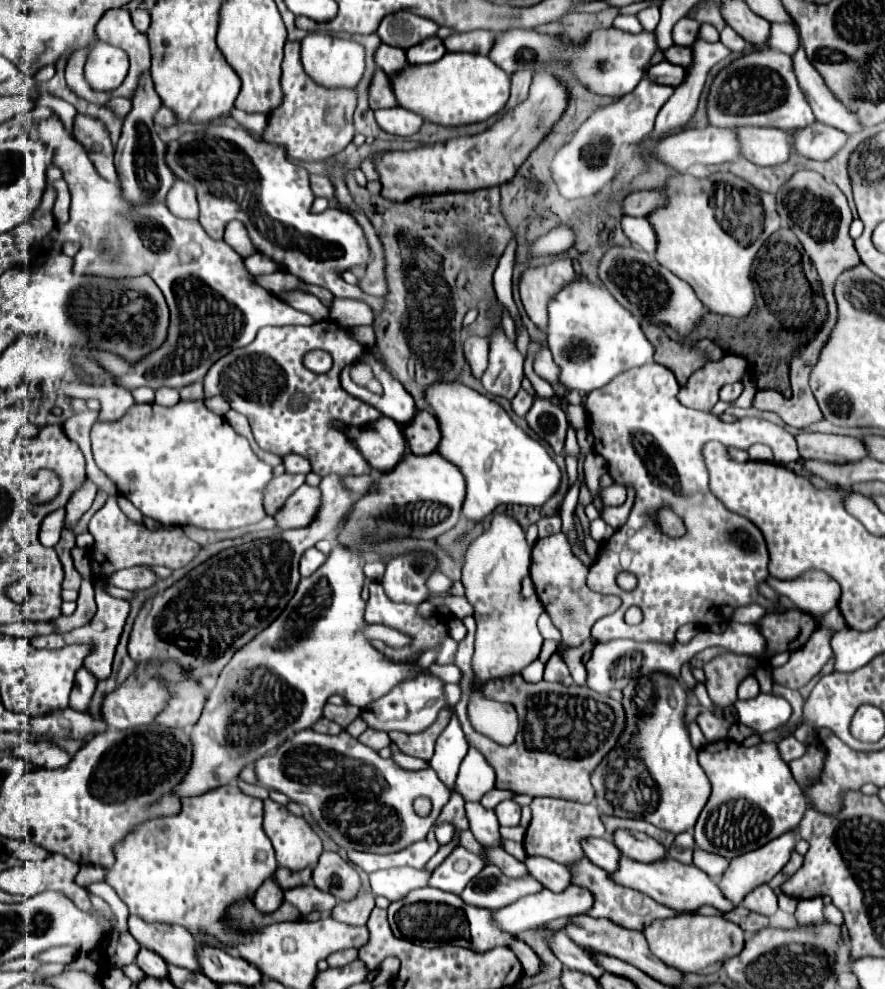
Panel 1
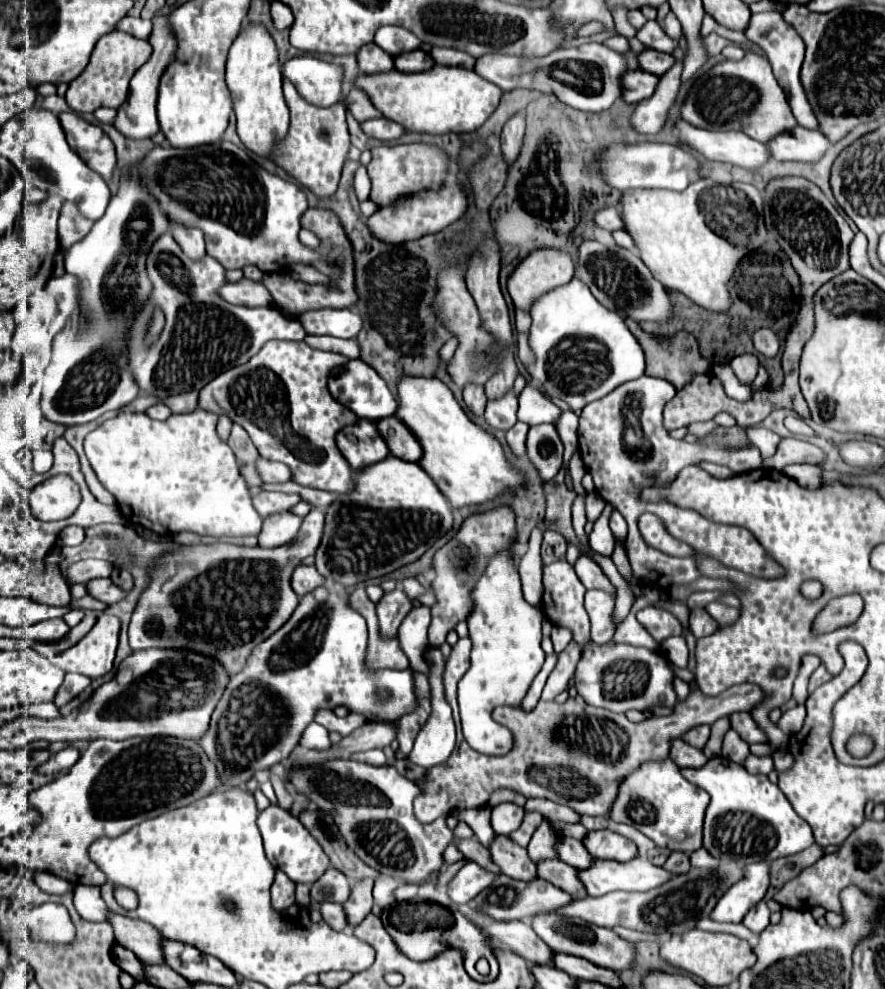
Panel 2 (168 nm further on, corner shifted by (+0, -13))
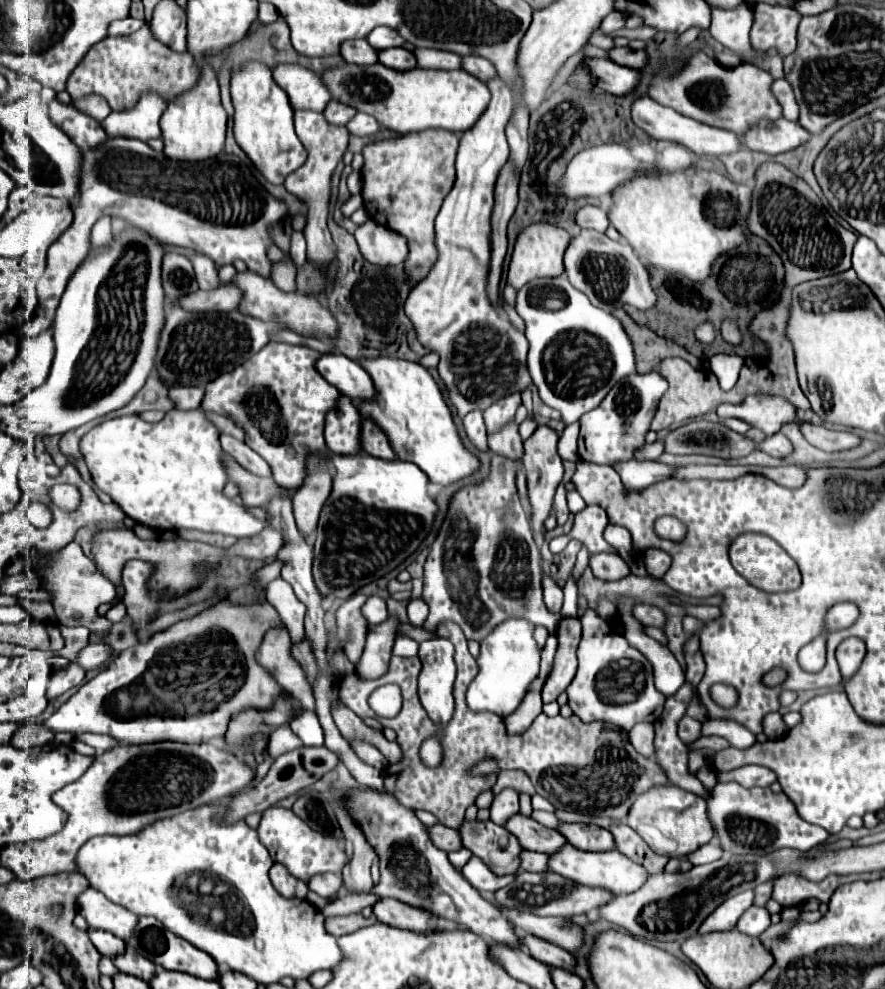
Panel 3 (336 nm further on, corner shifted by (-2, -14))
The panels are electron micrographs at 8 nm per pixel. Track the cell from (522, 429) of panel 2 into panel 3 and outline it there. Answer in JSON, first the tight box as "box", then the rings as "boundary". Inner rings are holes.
{"box":[423,454,559,642],"boundary":[[[493,454],[489,476],[479,484],[469,484],[457,490],[445,514],[445,520],[439,528],[435,542],[429,548],[423,576],[423,600],[429,604],[429,616],[425,620],[425,630],[433,632],[441,620],[453,620],[461,626],[467,640],[483,642],[501,622],[509,618],[525,618],[537,626],[545,626],[549,634],[555,634],[559,624],[559,614],[549,614],[543,602],[543,570],[541,570],[541,552],[533,540],[531,522],[525,514],[515,486],[515,472],[521,468],[515,460],[505,460],[503,456]]]}

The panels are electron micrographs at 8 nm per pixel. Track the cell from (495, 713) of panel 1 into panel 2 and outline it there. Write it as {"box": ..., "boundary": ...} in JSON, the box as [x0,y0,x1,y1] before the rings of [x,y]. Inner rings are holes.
{"box":[459,549,545,755],"boundary":[[[507,549],[495,553],[491,561],[487,563],[487,569],[479,577],[479,581],[471,589],[471,601],[473,609],[467,617],[469,625],[469,639],[473,641],[473,651],[471,651],[471,667],[459,681],[459,709],[461,709],[461,725],[463,725],[463,735],[465,741],[479,753],[485,755],[507,755],[513,749],[513,733],[499,725],[493,717],[491,711],[497,705],[521,705],[521,699],[525,697],[531,681],[539,673],[545,661],[545,653],[541,649],[541,623],[543,615],[537,607],[529,605],[523,599],[521,593],[521,579],[519,571],[515,565],[515,559]]]}

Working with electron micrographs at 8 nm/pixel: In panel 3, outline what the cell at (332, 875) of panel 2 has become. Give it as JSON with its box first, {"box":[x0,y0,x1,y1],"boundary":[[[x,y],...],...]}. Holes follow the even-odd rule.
{"box":[307,872,343,898],"boundary":[[[327,872],[327,874],[317,874],[317,876],[313,876],[313,878],[307,882],[307,886],[309,886],[309,890],[317,892],[317,894],[323,896],[323,898],[333,898],[333,896],[337,896],[337,892],[341,890],[343,882],[341,882],[341,878],[339,878],[337,874]]]}

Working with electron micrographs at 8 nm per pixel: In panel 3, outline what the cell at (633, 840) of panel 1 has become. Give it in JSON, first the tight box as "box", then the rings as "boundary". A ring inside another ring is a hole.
{"box":[557,822,613,852],"boundary":[[[561,822],[557,828],[559,834],[565,836],[569,844],[587,852],[603,852],[613,848],[613,836],[605,828],[595,824],[567,824]]]}

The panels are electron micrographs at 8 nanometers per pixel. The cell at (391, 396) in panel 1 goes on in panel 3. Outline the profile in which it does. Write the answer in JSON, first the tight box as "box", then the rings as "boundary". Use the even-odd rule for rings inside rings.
{"box":[315,352,375,400],"boundary":[[[329,352],[329,354],[321,354],[315,366],[317,366],[317,372],[331,386],[335,386],[341,394],[349,396],[351,400],[375,396],[371,376],[361,368],[359,362],[353,362],[337,352]]]}

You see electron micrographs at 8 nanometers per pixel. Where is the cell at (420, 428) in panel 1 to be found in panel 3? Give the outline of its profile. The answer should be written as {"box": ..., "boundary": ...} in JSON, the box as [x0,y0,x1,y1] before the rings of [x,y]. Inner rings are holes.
{"box":[361,418,395,460],"boundary":[[[371,418],[361,420],[361,444],[365,446],[365,452],[375,458],[381,458],[381,460],[395,458],[395,452],[391,450],[387,436]]]}

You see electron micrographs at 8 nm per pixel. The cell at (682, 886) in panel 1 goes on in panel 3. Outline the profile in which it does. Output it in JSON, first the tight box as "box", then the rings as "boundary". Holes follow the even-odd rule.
{"box":[549,844,647,894],"boundary":[[[565,844],[561,850],[557,850],[557,854],[549,854],[549,870],[551,872],[557,872],[557,874],[561,874],[565,878],[571,878],[573,882],[585,884],[585,886],[607,888],[613,894],[629,894],[629,892],[635,892],[647,880],[645,868],[639,866],[639,864],[635,864],[627,856],[619,854],[617,850],[583,852],[583,850],[577,850],[575,846],[571,846],[571,844]]]}

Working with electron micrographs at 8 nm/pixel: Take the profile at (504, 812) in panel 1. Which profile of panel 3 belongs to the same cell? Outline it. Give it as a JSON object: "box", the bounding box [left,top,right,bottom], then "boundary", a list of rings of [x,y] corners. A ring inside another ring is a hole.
{"box":[491,788,519,826],"boundary":[[[505,788],[501,790],[491,804],[491,820],[499,826],[503,826],[507,822],[509,816],[519,812],[519,794],[513,788]]]}

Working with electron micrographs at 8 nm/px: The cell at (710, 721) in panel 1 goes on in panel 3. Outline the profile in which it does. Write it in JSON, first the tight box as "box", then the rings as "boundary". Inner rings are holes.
{"box":[677,716,701,744],"boundary":[[[683,716],[679,726],[677,726],[677,732],[679,732],[679,738],[689,744],[693,740],[697,740],[701,736],[701,722],[695,720],[695,718],[689,718],[689,716]]]}

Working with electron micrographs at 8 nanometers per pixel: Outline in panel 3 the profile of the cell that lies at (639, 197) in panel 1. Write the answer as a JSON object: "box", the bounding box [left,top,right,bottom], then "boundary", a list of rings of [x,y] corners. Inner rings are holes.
{"box":[575,206,609,232],"boundary":[[[583,206],[577,214],[575,214],[575,220],[577,220],[577,226],[579,228],[591,228],[591,230],[597,230],[597,232],[605,232],[607,226],[609,226],[609,218],[607,218],[607,212],[597,208],[597,206]]]}

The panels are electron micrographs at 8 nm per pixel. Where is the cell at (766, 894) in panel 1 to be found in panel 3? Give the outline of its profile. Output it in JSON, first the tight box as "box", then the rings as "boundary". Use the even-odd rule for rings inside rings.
{"box":[737,906,771,936],"boundary":[[[751,906],[749,910],[745,910],[745,914],[739,918],[737,922],[737,930],[747,934],[747,936],[761,936],[767,928],[769,928],[771,920],[769,920],[769,912],[767,908],[759,908],[759,906]]]}

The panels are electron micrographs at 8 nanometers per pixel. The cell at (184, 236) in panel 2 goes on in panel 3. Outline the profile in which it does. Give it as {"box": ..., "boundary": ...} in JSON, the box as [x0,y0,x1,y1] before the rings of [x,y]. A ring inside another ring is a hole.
{"box":[191,254,221,290],"boundary":[[[197,254],[197,256],[191,256],[191,262],[193,262],[195,274],[197,274],[197,282],[199,282],[201,290],[213,290],[213,288],[221,286],[219,278],[217,278],[215,262],[211,258],[207,258],[203,254]]]}

